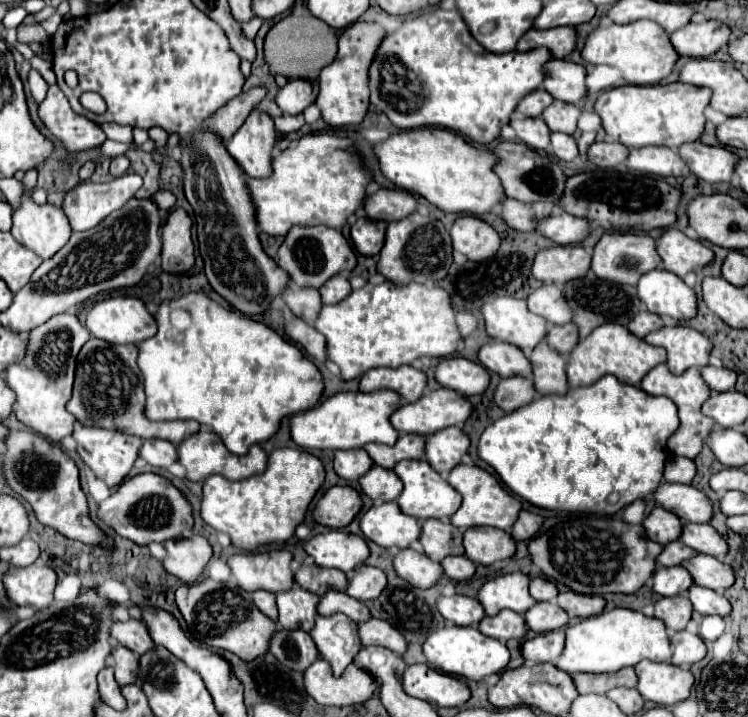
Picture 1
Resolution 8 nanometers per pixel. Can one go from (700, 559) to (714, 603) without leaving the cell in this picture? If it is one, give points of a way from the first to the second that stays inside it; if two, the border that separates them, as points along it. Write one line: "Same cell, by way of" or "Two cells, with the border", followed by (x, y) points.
Two cells, with the border (694, 583), (698, 584), (699, 586), (704, 586), (705, 588), (711, 588), (711, 590), (715, 590), (715, 592), (719, 592), (719, 594), (723, 595)

